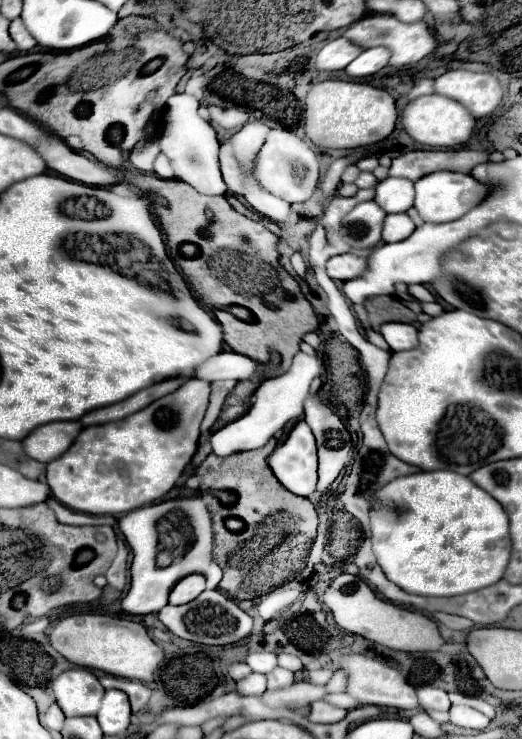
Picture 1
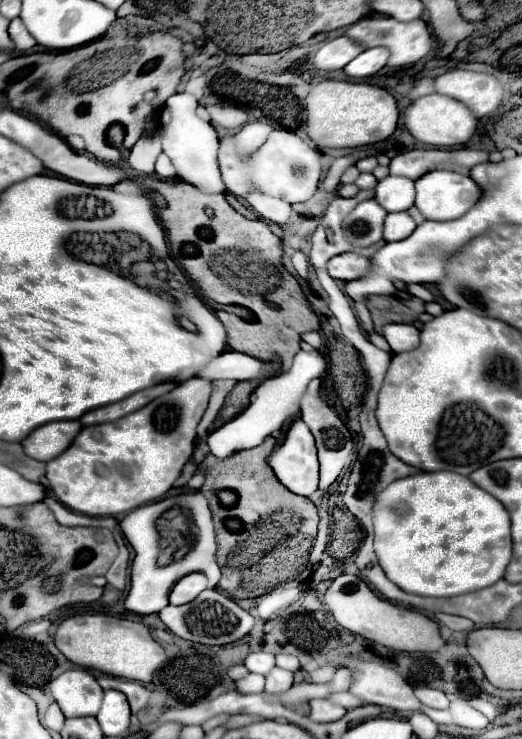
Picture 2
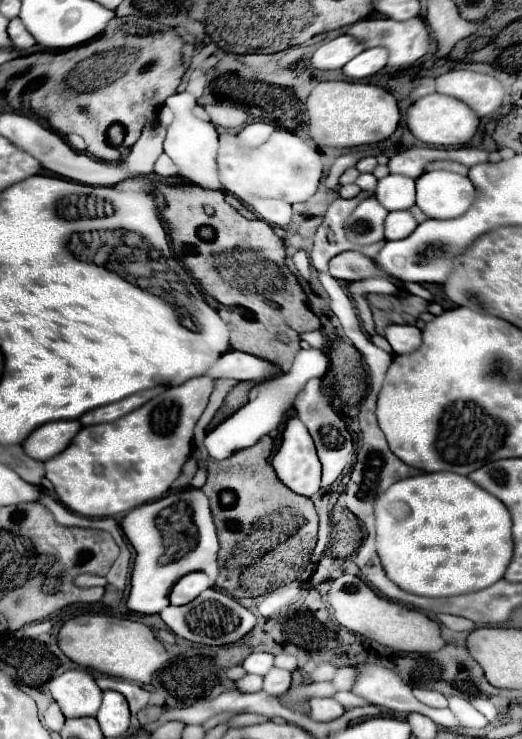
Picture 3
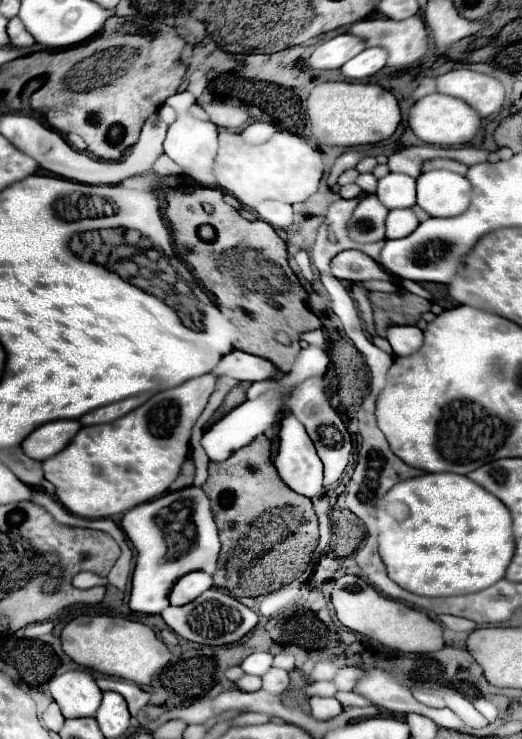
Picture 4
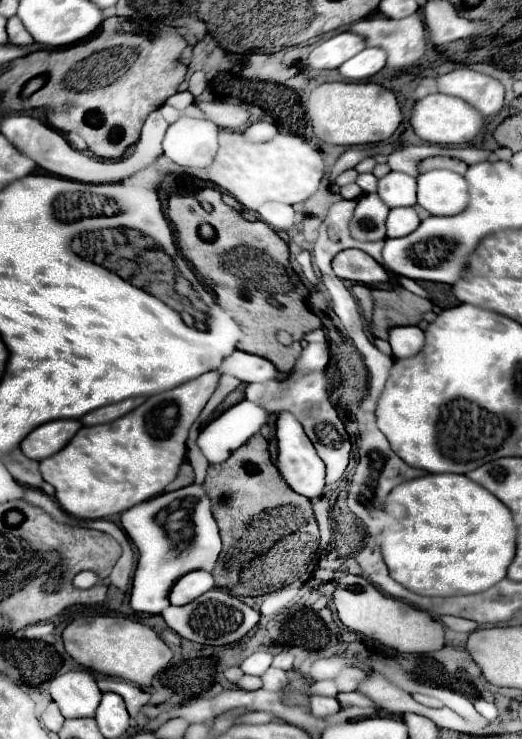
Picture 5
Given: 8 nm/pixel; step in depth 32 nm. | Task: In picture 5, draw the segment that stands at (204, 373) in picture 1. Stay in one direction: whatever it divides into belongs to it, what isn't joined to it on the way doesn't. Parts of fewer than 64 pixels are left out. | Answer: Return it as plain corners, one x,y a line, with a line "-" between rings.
234,352
234,356
228,356
220,368
220,374
232,374
240,378
242,382
260,382
266,384
266,372
278,372
272,362
260,356
252,356
246,352

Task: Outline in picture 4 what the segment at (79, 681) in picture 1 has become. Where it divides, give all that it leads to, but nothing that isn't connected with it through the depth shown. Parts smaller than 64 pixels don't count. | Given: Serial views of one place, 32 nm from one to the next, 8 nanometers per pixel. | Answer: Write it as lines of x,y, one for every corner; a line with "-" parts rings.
70,670
48,682
48,690
62,710
64,718
96,716
102,692
94,676
86,670

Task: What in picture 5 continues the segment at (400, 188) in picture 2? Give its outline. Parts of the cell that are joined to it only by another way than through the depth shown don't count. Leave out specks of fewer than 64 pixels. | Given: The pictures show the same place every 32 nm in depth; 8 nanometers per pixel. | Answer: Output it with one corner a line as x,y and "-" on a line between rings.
390,172
378,180
378,196
388,208
416,204
416,178
404,172

